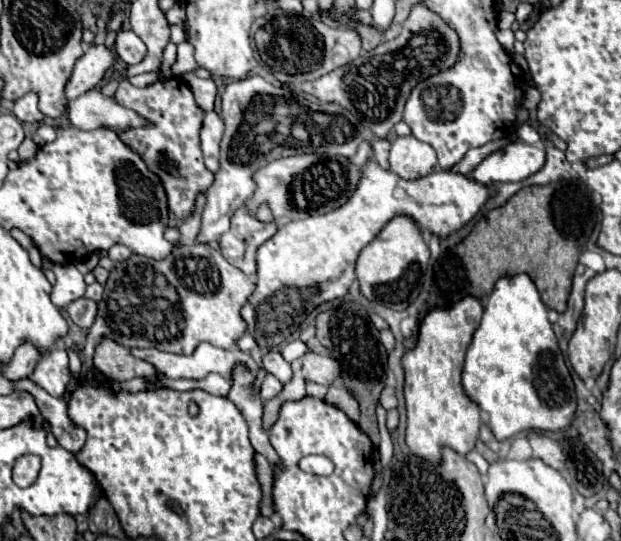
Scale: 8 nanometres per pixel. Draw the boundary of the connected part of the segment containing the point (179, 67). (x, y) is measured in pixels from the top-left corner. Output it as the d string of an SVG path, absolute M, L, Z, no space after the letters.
M184 41L184 43L178 43L178 53L176 53L176 63L172 65L172 77L182 77L190 71L194 71L198 65L196 65L196 59L194 59L194 47Z

